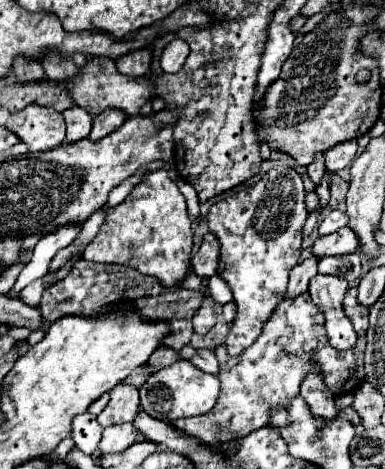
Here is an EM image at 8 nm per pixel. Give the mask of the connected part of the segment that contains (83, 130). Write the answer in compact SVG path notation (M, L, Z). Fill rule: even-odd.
M72 106L70 110L64 112L66 118L66 140L76 142L78 138L86 138L92 130L92 116L82 108L82 106Z

